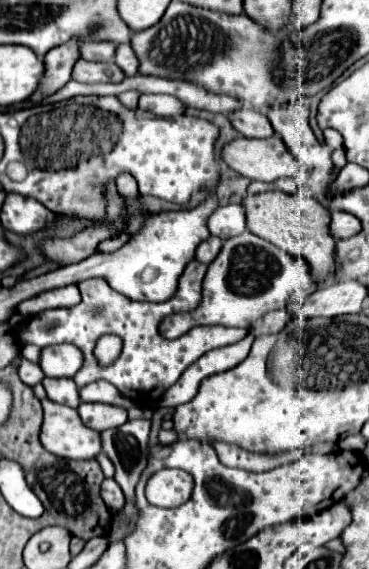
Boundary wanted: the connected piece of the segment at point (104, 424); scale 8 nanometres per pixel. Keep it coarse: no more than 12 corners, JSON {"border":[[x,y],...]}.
{"border":[[80,404],[82,422],[96,432],[118,428],[126,410]]}

